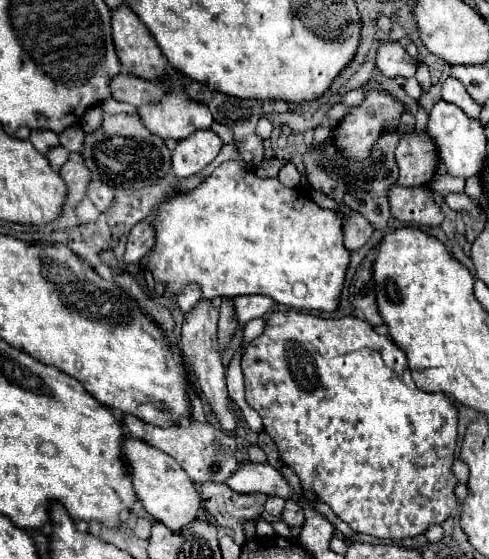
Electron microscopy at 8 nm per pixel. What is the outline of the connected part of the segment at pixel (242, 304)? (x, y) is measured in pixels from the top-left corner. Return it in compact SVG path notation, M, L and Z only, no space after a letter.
M237 296L235 308L237 308L237 318L239 324L247 324L251 318L261 318L273 308L273 300L269 296Z

